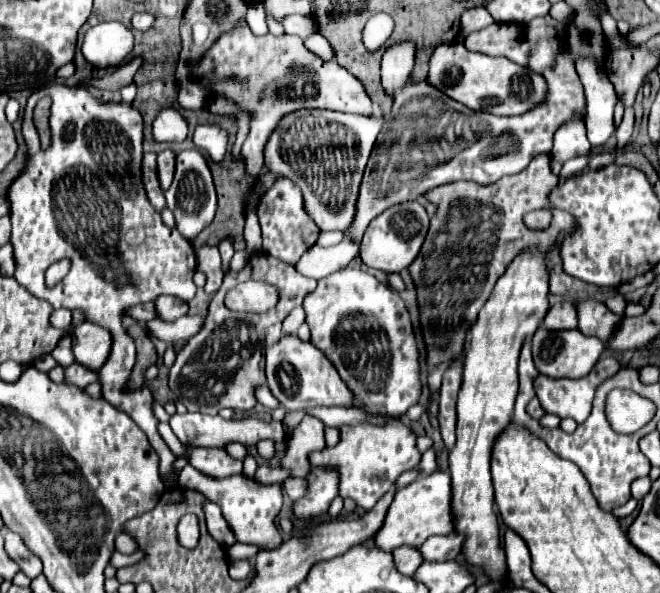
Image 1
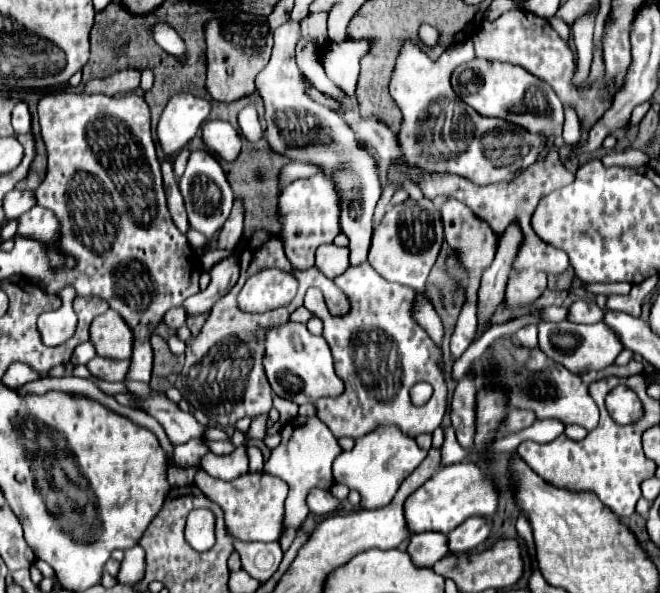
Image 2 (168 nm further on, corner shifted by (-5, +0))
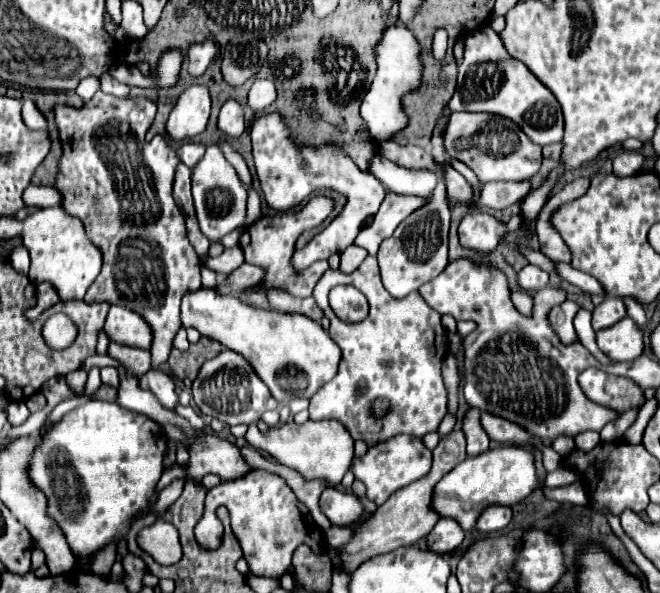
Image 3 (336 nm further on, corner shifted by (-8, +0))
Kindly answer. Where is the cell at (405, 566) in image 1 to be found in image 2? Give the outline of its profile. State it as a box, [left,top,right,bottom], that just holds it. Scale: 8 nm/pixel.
[407,533,447,567]

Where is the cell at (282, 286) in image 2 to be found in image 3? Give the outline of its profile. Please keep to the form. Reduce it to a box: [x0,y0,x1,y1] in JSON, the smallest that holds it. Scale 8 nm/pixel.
[250,113,386,271]

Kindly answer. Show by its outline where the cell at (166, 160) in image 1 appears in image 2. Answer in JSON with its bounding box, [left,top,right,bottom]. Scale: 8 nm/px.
[173,149,189,177]

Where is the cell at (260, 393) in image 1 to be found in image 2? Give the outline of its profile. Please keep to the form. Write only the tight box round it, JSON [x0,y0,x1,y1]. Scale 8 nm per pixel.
[273,397,297,423]

